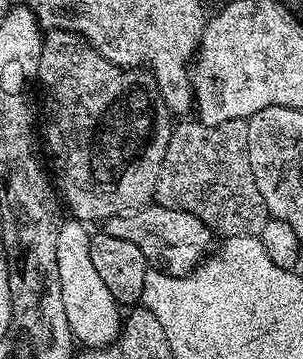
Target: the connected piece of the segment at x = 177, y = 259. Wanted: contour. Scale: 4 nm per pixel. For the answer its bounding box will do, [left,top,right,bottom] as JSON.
[104,205,212,275]

